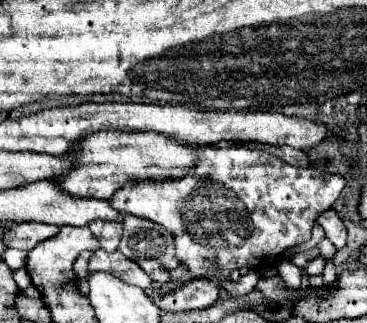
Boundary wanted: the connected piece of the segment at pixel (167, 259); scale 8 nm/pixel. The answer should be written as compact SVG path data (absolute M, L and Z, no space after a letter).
M124 214L124 236L120 250L126 258L136 260L140 268L156 282L164 284L170 272L180 264L176 258L174 236L156 222Z

